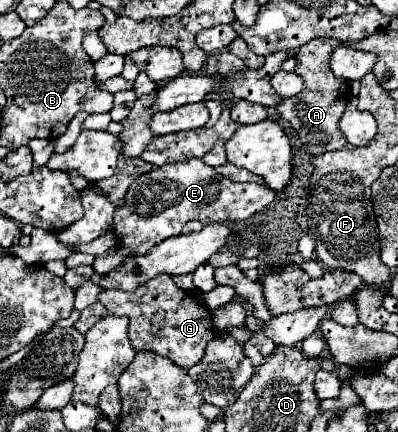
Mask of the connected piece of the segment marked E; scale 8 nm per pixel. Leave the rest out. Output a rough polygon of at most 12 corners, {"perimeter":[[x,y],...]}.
{"perimeter":[[201,159],[139,175],[113,231],[131,255],[187,221],[241,221],[275,199]]}

